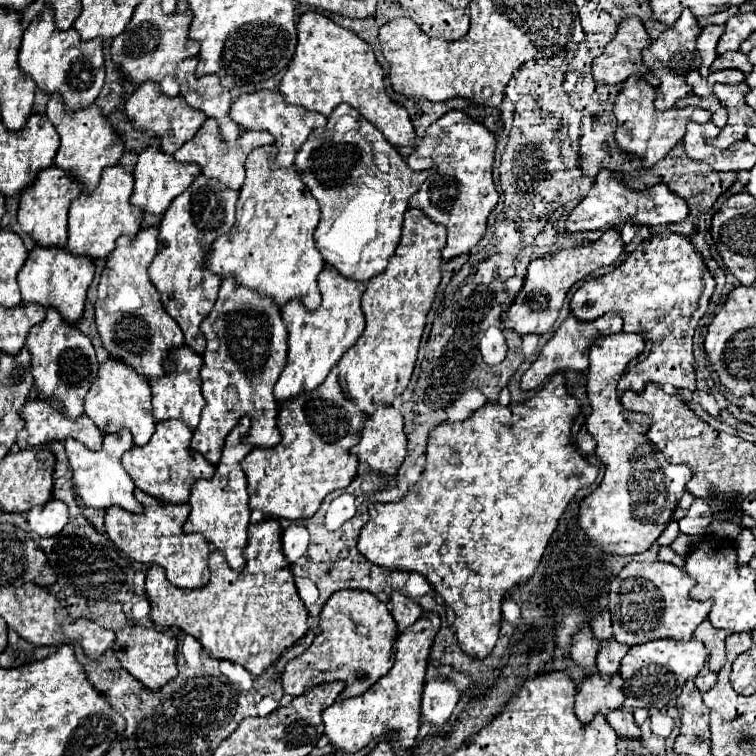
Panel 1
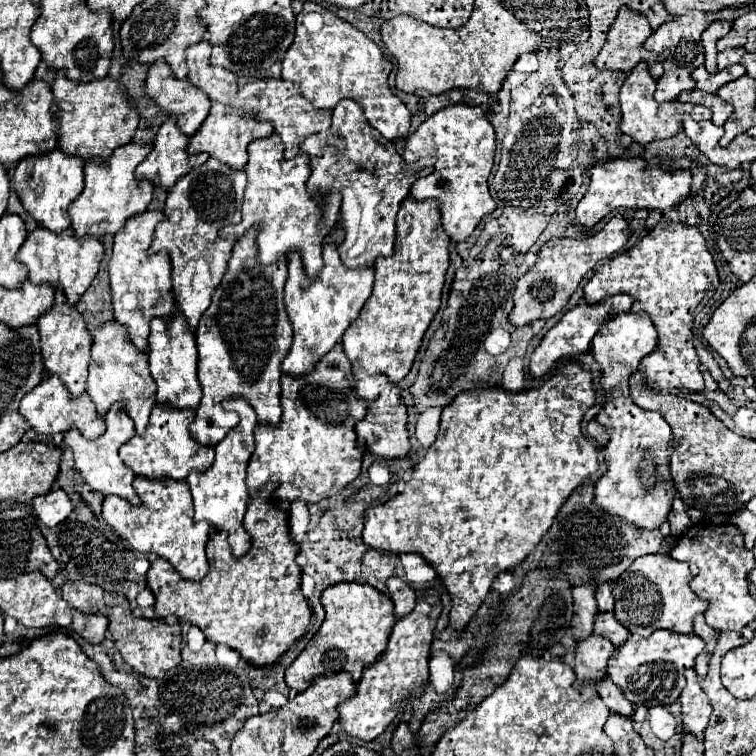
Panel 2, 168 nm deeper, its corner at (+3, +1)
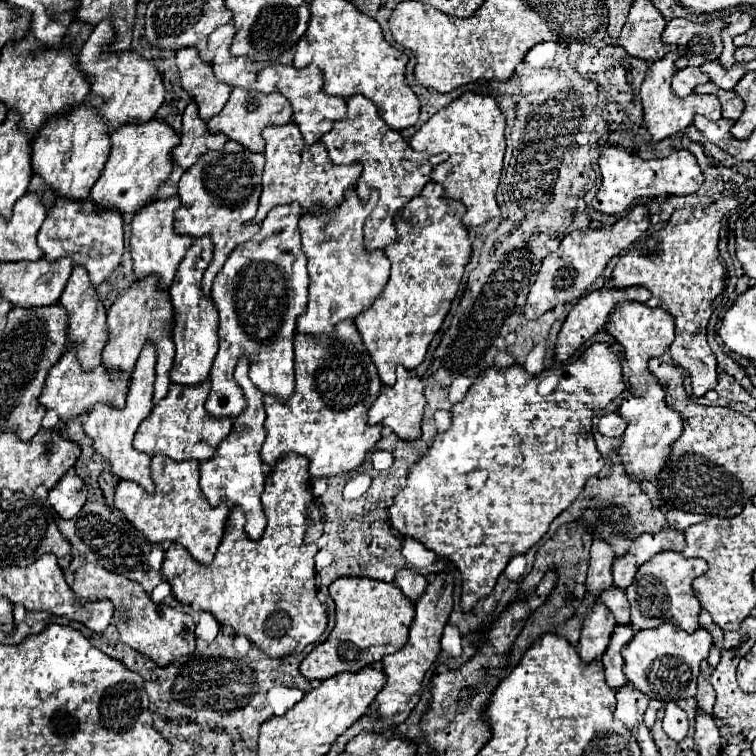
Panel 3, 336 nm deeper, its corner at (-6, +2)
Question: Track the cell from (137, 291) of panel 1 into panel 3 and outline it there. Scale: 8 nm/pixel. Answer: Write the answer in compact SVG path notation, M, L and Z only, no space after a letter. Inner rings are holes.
M171 196L167 200L153 200L145 208L141 208L133 216L133 222L131 222L131 234L133 234L131 236L131 256L135 262L133 268L137 274L137 280L141 280L145 276L159 276L161 290L169 288L179 262L183 260L187 248L193 242L191 236L177 236L177 232L173 232L175 210L179 206L181 206L181 200L177 196Z

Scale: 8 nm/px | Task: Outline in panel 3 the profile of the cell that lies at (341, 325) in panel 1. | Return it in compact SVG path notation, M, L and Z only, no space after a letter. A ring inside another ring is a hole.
M349 188L349 192L345 192L345 200L341 202L341 208L337 208L333 216L301 216L299 230L303 238L303 252L307 254L309 260L307 268L309 268L311 282L309 282L307 310L297 320L297 332L311 334L311 336L331 334L337 322L345 318L355 318L385 288L389 280L389 268L391 268L389 258L383 252L365 252L365 244L363 244L363 222L369 216L369 212L371 208L361 204L355 188Z

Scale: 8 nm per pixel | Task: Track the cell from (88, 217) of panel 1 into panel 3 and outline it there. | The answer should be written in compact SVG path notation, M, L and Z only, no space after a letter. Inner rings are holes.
M149 120L145 124L125 124L111 134L111 154L101 178L91 190L91 198L99 208L117 208L121 214L135 214L153 200L159 184L165 182L173 170L173 148L181 142L179 134L163 120Z

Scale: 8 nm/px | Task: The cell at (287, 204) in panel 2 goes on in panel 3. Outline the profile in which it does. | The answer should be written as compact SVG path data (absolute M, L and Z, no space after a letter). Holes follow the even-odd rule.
M287 122L283 126L267 126L263 128L263 138L267 142L265 146L265 172L263 172L263 192L259 200L259 212L251 220L253 224L261 224L267 212L277 204L291 204L299 202L303 212L315 212L321 210L333 210L341 204L343 194L349 186L357 184L357 178L361 176L361 164L349 164L349 166L335 166L329 156L323 142L317 142L313 146L305 146L303 136L297 128L297 124Z

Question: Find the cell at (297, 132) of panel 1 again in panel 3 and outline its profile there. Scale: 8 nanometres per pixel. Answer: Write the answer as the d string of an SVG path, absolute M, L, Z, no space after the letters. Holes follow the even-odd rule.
M281 64L270 65L258 73L257 80L253 83L251 89L264 94L278 91L291 102L293 120L299 124L299 130L301 130L307 146L315 144L323 134L327 134L337 120L345 118L345 112L347 112L345 98L325 94L323 76L321 76L321 70L315 64L305 66L305 68L295 68L292 65Z

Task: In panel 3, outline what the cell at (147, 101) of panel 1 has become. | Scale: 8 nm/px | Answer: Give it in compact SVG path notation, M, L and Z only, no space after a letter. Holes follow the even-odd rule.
M181 48L177 52L177 66L181 68L181 86L197 102L199 116L207 122L219 114L231 96L231 88L213 76L211 64L203 62L195 48Z

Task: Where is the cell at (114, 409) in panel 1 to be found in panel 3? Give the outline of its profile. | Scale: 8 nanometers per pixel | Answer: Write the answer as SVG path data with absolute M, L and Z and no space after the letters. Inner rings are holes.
M151 276L133 282L131 288L127 288L109 308L107 326L109 342L103 348L103 364L119 368L127 376L131 376L145 342L153 342L157 346L157 378L153 396L153 402L157 404L167 394L169 368L173 366L173 304L169 304L169 292L157 292L157 280Z

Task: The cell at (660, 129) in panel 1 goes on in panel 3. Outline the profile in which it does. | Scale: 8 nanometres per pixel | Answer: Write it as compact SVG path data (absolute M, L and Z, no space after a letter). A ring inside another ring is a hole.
M669 52L661 60L653 62L649 66L647 74L645 74L643 84L641 84L641 100L643 100L643 110L645 110L645 124L647 124L647 130L649 130L649 134L653 136L655 142L685 130L693 122L695 112L703 114L709 120L719 120L721 118L721 102L717 100L717 96L711 96L711 94L691 94L687 98L679 98L671 90L671 78L677 72L675 60L677 60L677 54Z

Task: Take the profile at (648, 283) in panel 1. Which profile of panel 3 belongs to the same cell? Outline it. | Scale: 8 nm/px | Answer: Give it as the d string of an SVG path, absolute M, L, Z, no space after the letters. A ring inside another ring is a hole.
M735 196L721 198L705 212L699 208L677 208L665 228L653 230L635 242L617 262L611 284L615 288L643 286L653 296L649 306L661 306L675 318L675 340L669 348L673 362L691 376L693 394L699 398L717 386L717 360L707 344L707 324L713 314L713 300L727 284L723 258L719 256L719 230L723 216L737 206Z

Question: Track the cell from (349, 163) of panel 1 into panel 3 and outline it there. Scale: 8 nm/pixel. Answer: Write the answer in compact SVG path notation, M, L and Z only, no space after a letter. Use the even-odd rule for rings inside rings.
M361 94L347 98L347 108L349 108L347 118L333 124L335 128L321 140L327 144L333 164L353 164L353 162L363 164L363 174L357 180L357 194L361 202L365 202L363 198L369 198L371 190L379 192L379 202L373 208L371 218L367 218L365 222L365 246L369 250L375 248L383 250L389 242L397 240L393 214L399 212L411 198L415 198L423 190L423 186L431 180L433 166L445 162L447 156L445 154L429 156L425 152L415 152L397 130L385 124L385 120L377 112L377 106ZM343 124L355 124L355 126L343 126Z

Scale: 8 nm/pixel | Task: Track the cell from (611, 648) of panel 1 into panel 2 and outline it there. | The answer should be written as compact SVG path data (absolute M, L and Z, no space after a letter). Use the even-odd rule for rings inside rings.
M598 613L596 623L594 623L594 633L602 635L602 637L608 637L614 647L620 647L630 637L630 633L614 619L612 613L608 613L608 615Z

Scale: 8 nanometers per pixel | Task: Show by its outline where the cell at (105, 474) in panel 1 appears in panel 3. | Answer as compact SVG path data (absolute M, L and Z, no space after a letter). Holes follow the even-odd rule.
M147 344L137 360L137 368L133 370L133 380L131 380L125 408L113 408L111 404L97 404L97 408L93 408L83 422L85 434L89 438L93 438L95 450L107 460L107 464L111 464L113 474L119 476L121 480L137 482L147 492L153 492L151 458L133 448L133 436L135 436L139 424L149 416L149 412L153 408L153 360L157 360L155 348L153 348L153 344Z

